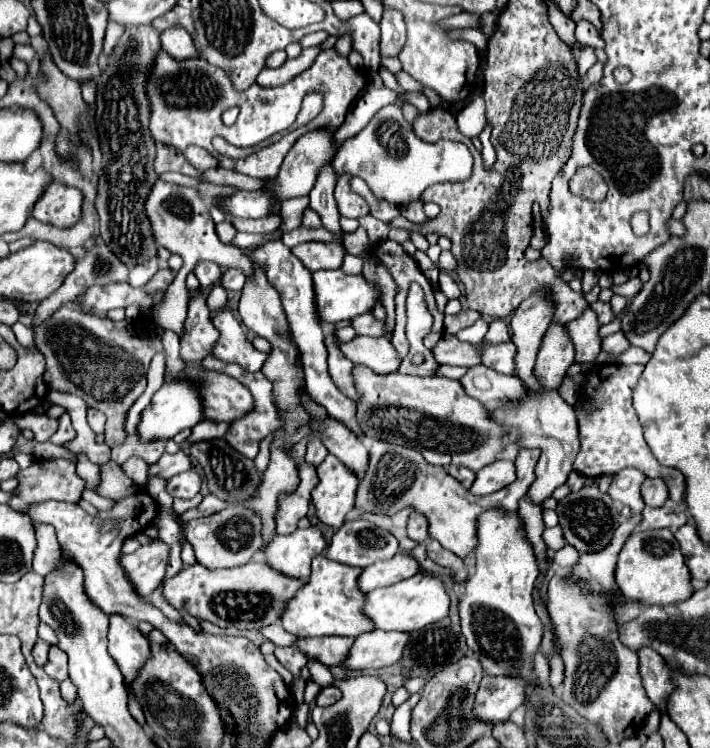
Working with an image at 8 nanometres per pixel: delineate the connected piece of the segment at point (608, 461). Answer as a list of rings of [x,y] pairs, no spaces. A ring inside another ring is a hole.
[[[598,363],[586,373],[584,381],[584,405],[574,405],[580,431],[580,451],[574,459],[574,471],[584,477],[598,477],[616,473],[622,467],[636,467],[648,479],[660,477],[668,487],[668,497],[672,501],[684,501],[686,481],[680,471],[674,467],[664,467],[656,461],[648,449],[642,425],[632,407],[632,389],[636,387],[644,365],[618,365],[618,363]]]

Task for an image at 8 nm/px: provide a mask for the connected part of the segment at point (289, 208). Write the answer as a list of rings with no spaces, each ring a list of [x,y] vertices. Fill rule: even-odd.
[[[309,196],[292,198],[282,203],[280,213],[283,216],[283,223],[280,230],[283,233],[301,226],[303,212],[309,206],[309,203]]]

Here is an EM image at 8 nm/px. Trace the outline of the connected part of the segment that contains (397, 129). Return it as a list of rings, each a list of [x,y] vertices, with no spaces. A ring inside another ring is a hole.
[[[398,105],[382,107],[368,125],[354,137],[346,139],[332,159],[336,177],[348,173],[366,181],[376,199],[390,201],[398,207],[420,199],[420,193],[436,183],[464,181],[472,173],[473,157],[466,145],[456,141],[426,143],[418,139],[412,125],[402,117]]]

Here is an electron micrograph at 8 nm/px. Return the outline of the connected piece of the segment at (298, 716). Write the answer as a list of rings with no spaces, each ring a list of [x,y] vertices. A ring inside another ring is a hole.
[[[305,703],[297,705],[293,711],[293,718],[295,722],[304,730],[308,725],[309,712],[309,705]]]

